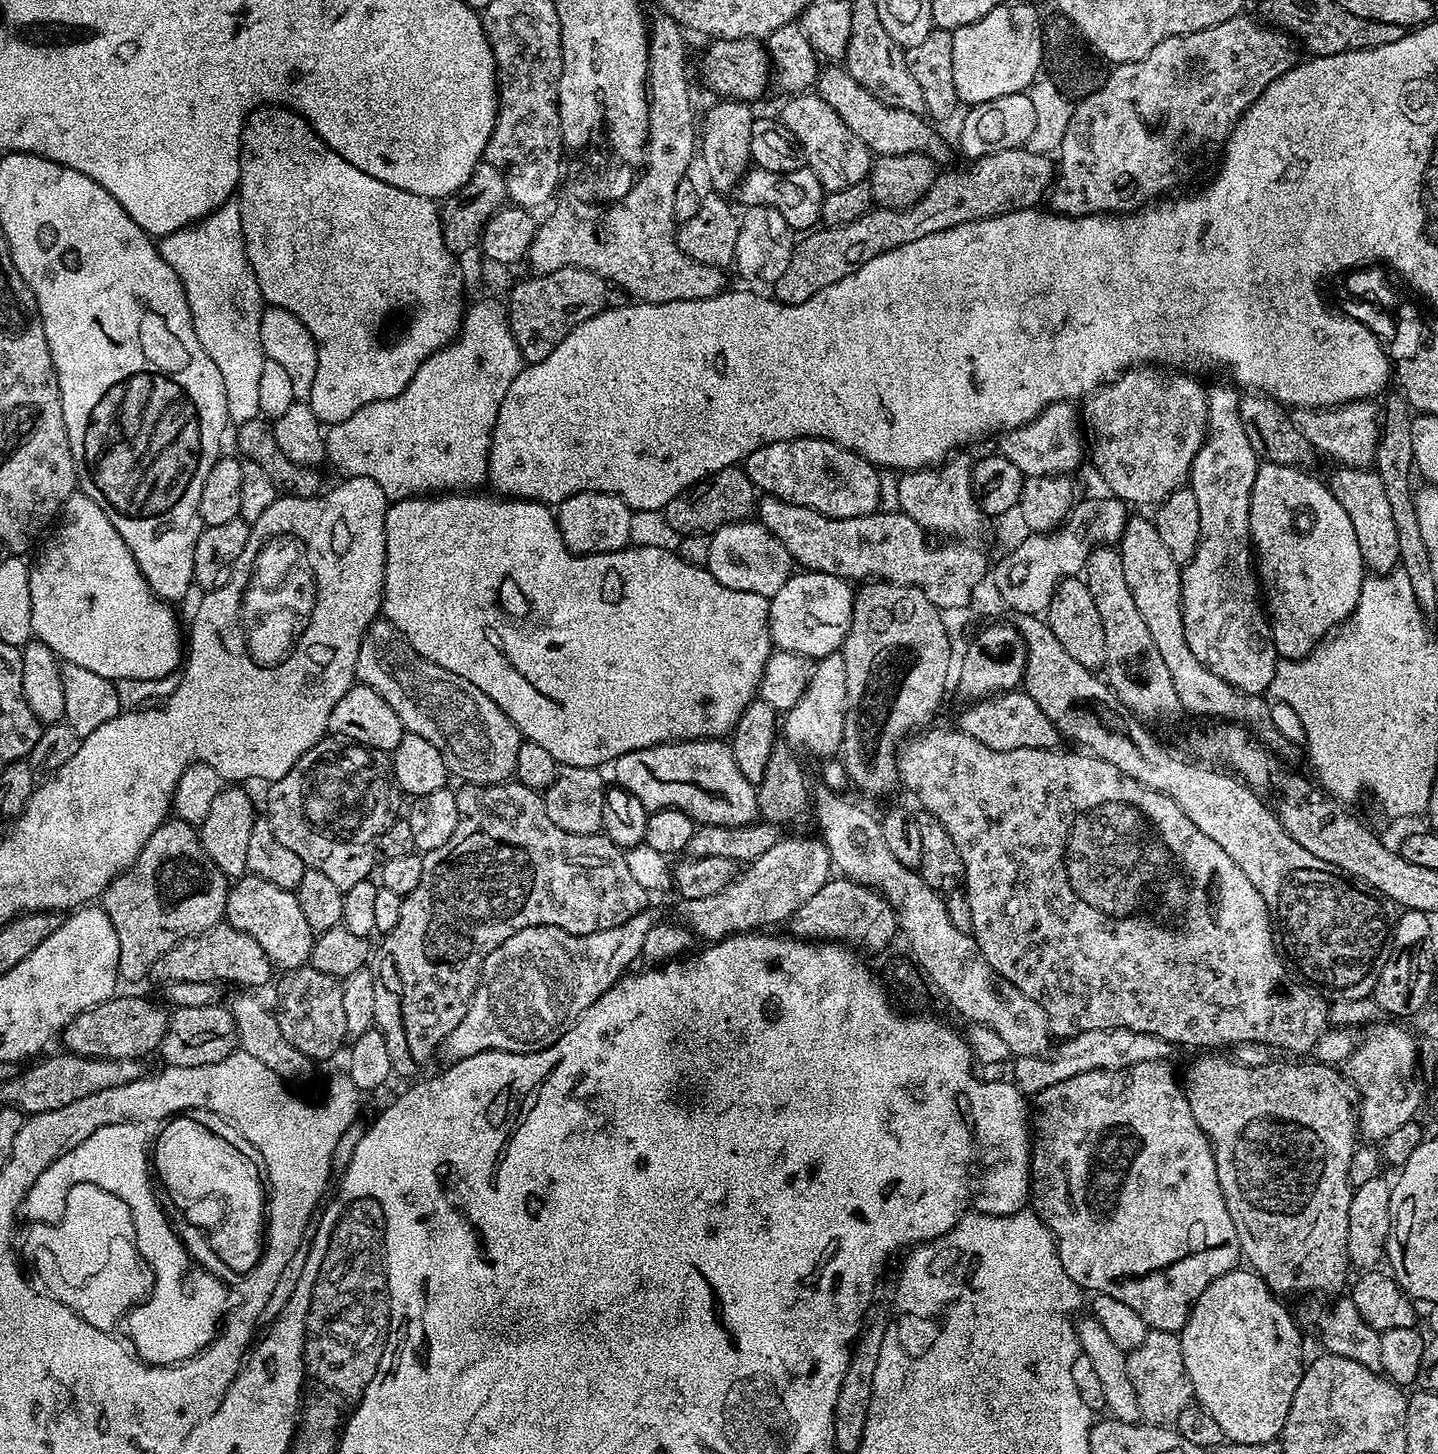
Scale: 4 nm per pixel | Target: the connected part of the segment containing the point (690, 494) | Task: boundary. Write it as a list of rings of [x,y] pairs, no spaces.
[[[743,467],[723,468],[708,479],[687,488],[662,509],[664,516],[681,534],[689,536],[699,532],[717,532],[724,524],[749,519],[758,508],[758,489],[750,482]]]

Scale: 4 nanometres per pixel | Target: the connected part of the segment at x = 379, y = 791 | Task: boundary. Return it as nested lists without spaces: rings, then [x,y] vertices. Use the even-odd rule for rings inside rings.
[[[321,742],[306,750],[306,754],[302,754],[302,758],[298,758],[298,762],[294,762],[294,766],[290,766],[290,770],[286,770],[282,778],[271,781],[266,819],[282,846],[294,850],[294,854],[302,858],[305,866],[322,870],[322,874],[326,874],[326,878],[330,878],[334,886],[346,889],[354,886],[354,882],[362,882],[373,875],[372,856],[374,857],[376,840],[394,819],[394,784],[385,773],[384,777],[376,769],[389,767],[390,760],[387,755],[363,746],[327,748],[326,745],[327,743]]]

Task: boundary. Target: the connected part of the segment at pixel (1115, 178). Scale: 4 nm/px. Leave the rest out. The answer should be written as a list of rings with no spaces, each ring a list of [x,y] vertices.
[[[1241,14],[1222,22],[1218,26],[1210,26],[1206,30],[1198,30],[1185,36],[1166,38],[1162,42],[1158,42],[1158,46],[1154,46],[1154,50],[1150,50],[1150,54],[1146,54],[1146,58],[1135,60],[1129,64],[1115,65],[1111,69],[1112,73],[1105,78],[1104,85],[1101,88],[1099,85],[1091,94],[1085,96],[1073,107],[1072,117],[1066,126],[1066,134],[1062,134],[1058,159],[1054,164],[1054,179],[1050,189],[1051,211],[1058,212],[1061,216],[1127,214],[1155,201],[1163,193],[1160,192],[1163,188],[1172,188],[1179,180],[1186,179],[1188,171],[1192,168],[1191,162],[1188,161],[1191,156],[1208,156],[1216,147],[1217,151],[1227,141],[1232,127],[1240,121],[1241,114],[1264,93],[1266,86],[1270,86],[1270,82],[1274,82],[1282,74],[1286,74],[1286,70],[1290,70],[1298,60],[1298,55],[1296,56],[1297,45],[1294,43],[1293,37],[1275,26],[1269,26],[1259,19],[1256,20],[1251,20],[1247,14]]]

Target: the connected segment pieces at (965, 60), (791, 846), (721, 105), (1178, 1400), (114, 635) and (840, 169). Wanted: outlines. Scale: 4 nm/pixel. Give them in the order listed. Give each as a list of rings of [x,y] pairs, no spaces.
[[[1005,2],[970,26],[952,32],[954,90],[964,106],[979,106],[1006,94],[1025,91],[1042,72],[1042,20],[1028,4]]]
[[[792,836],[789,840],[788,837],[782,838],[770,846],[762,858],[747,865],[731,884],[724,887],[723,892],[710,898],[687,901],[687,923],[691,931],[699,939],[701,936],[704,942],[715,942],[728,936],[767,929],[767,924],[791,921],[798,906],[813,894],[818,894],[834,872],[832,856],[823,839],[815,839],[808,836]]]
[[[720,98],[717,104],[705,114],[699,125],[698,156],[704,159],[704,172],[712,183],[711,191],[716,194],[728,194],[743,180],[750,167],[750,126],[754,119],[753,105],[743,100]]]
[[[1149,1331],[1142,1346],[1128,1353],[1128,1369],[1130,1382],[1134,1382],[1134,1390],[1138,1394],[1141,1417],[1147,1423],[1175,1425],[1178,1414],[1193,1403],[1192,1383],[1186,1374],[1186,1362],[1182,1362],[1182,1346],[1177,1333]]]
[[[77,490],[73,492],[72,497],[64,504],[62,515],[58,520],[59,524],[60,529],[53,534],[52,541],[44,548],[44,553],[37,558],[36,564],[34,560],[30,567],[30,622],[32,623],[33,637],[43,642],[46,646],[50,646],[50,650],[61,661],[83,666],[86,670],[93,672],[93,674],[102,674],[102,678],[113,682],[125,680],[126,678],[157,680],[158,678],[166,678],[173,675],[182,664],[181,621],[178,619],[177,613],[175,611],[172,613],[168,609],[171,607],[150,590],[146,578],[140,572],[138,562],[130,554],[126,542],[122,542],[122,538],[118,534],[118,530],[114,530],[110,518],[106,518],[106,514],[102,514],[102,506],[98,506],[98,502],[94,502],[94,498],[90,498],[84,492]]]
[[[796,94],[785,100],[788,101],[785,102],[784,109],[778,112],[778,118],[786,130],[796,136],[807,167],[816,175],[825,193],[865,183],[872,170],[874,154],[866,142],[862,142],[862,138],[858,138],[858,134],[854,134],[854,130],[850,130],[842,118],[838,118],[834,106],[830,106],[830,102],[818,94]]]

